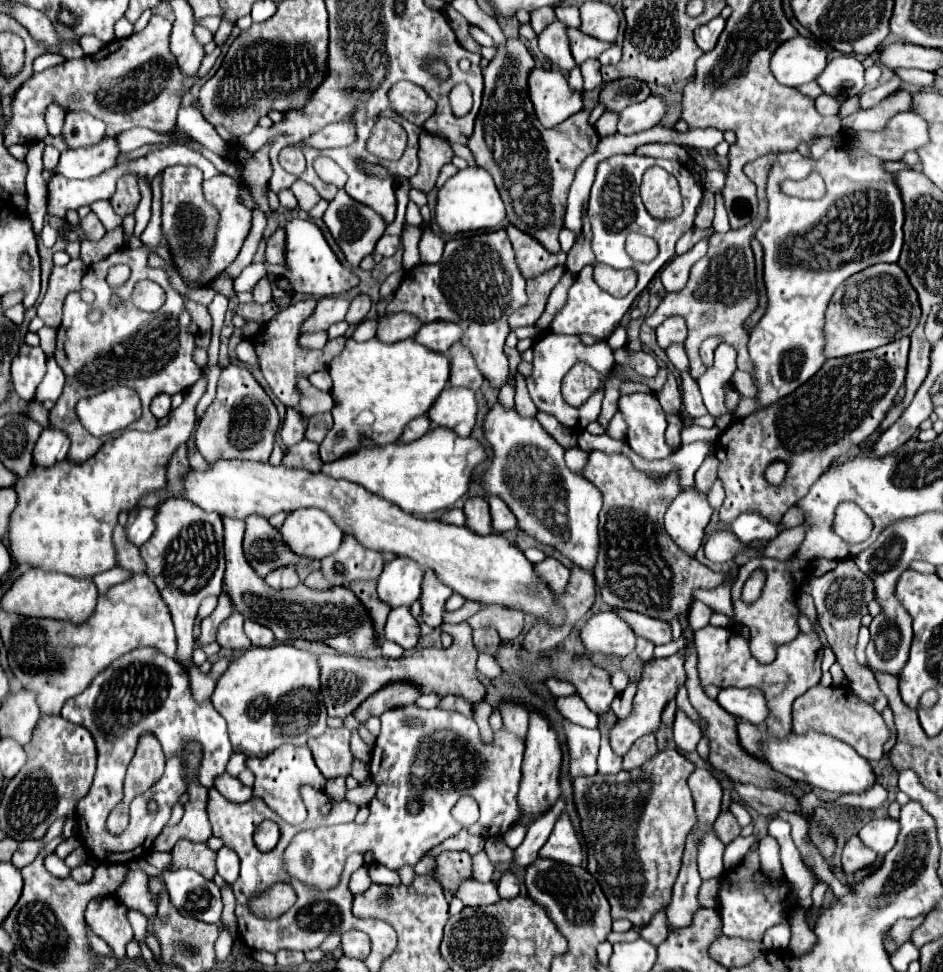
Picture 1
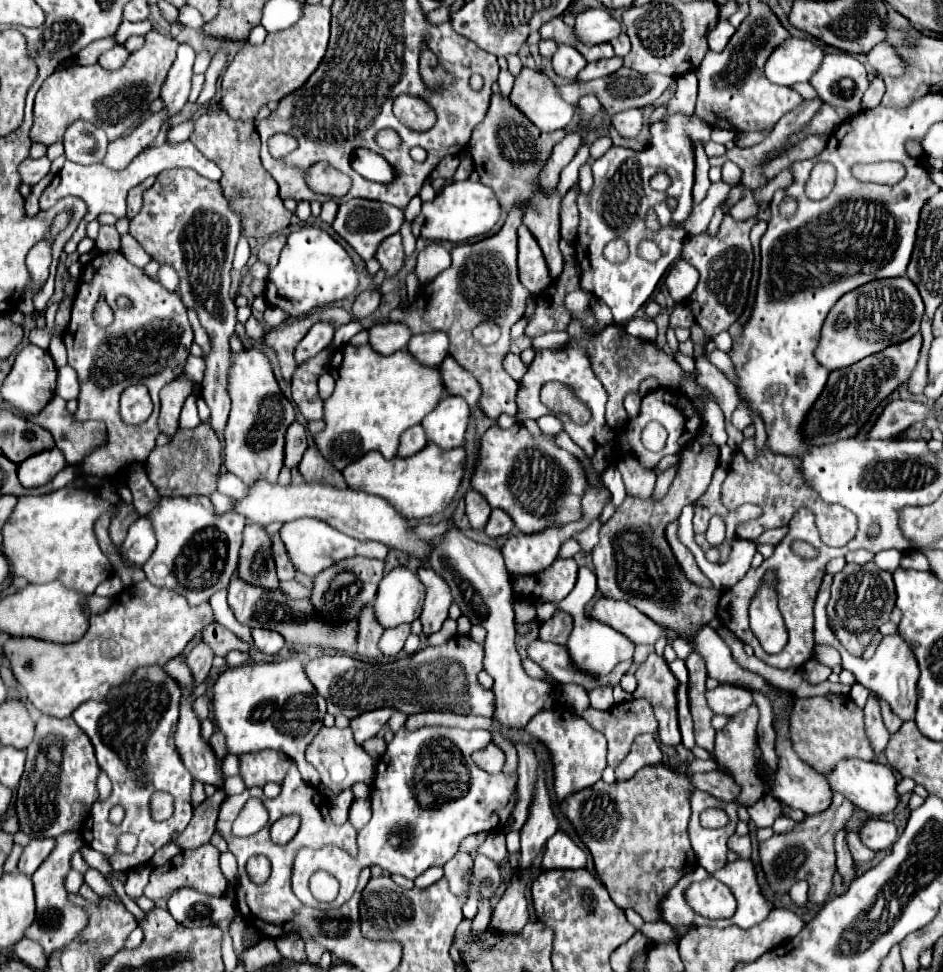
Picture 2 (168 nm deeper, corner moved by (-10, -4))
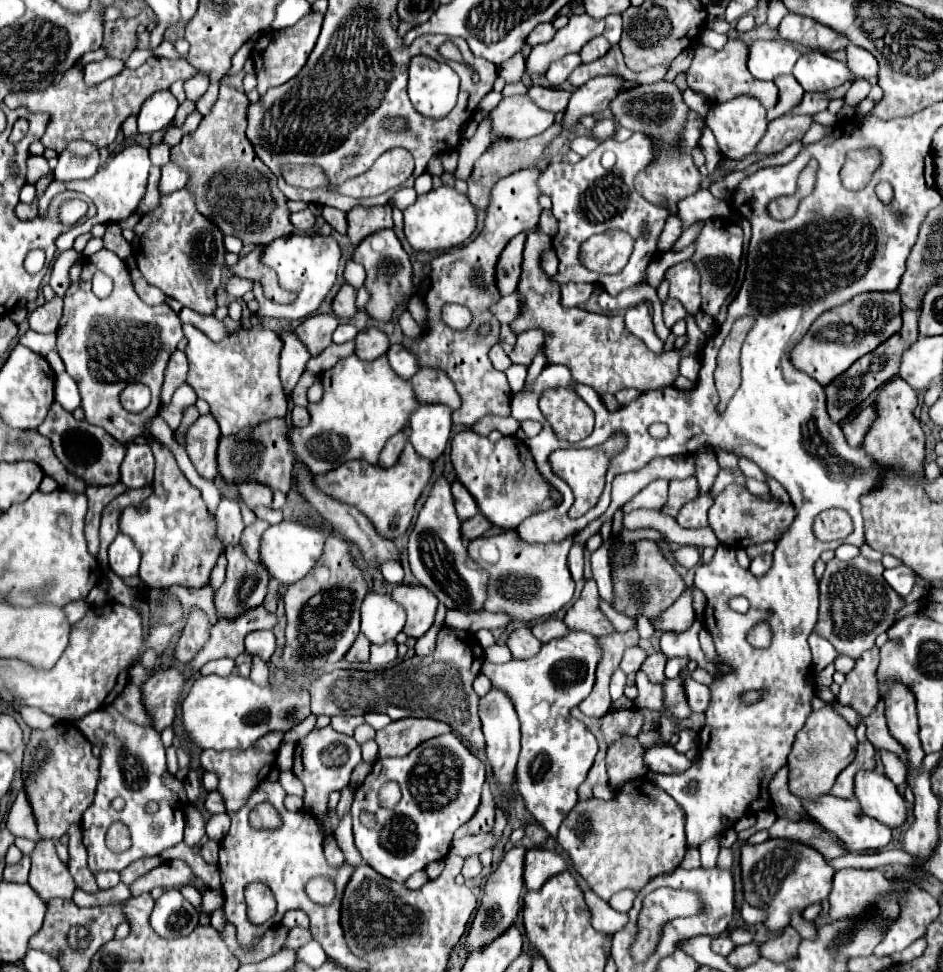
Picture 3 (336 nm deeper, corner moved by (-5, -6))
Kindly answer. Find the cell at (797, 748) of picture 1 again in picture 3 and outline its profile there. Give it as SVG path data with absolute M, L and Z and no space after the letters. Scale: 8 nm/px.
M876 770L858 772L854 794L862 806L862 810L886 824L888 828L898 828L908 818L908 808L904 798L898 794L896 786Z

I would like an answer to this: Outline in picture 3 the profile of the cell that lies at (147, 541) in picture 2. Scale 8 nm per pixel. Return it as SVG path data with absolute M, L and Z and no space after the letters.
M118 534L114 542L110 544L108 550L108 560L110 560L110 570L120 576L120 578L130 578L138 574L138 564L140 564L140 550L134 546L134 542Z

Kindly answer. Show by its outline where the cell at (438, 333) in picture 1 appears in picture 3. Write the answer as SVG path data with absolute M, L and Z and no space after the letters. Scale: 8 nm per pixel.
M390 346L386 352L390 368L400 376L400 378L412 378L418 372L418 360L414 354L410 354L404 346Z

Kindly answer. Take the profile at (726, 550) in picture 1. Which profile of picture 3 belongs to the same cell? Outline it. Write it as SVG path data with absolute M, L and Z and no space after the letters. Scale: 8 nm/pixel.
M680 546L678 550L672 552L672 556L684 568L694 568L698 564L698 560L700 560L700 552L694 546Z

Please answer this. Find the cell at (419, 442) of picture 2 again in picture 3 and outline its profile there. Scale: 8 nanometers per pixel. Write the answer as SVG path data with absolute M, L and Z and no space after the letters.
M402 432L394 434L394 436L386 442L386 446L382 448L378 466L382 466L382 468L390 468L390 466L394 466L396 460L398 460L398 456L400 456L400 452L402 452L402 448L404 448L404 442L406 442L406 436L404 436Z

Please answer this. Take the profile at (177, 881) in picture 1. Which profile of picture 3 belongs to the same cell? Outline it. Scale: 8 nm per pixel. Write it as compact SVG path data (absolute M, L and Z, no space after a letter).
M166 890L154 904L150 926L166 940L188 936L198 926L198 910L180 894L180 890Z

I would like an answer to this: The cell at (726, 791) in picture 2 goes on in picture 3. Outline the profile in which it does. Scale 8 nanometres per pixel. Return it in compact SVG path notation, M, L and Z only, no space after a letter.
M660 744L644 748L644 762L648 770L662 774L678 774L690 768L692 764L684 754L676 752L672 746L660 746Z

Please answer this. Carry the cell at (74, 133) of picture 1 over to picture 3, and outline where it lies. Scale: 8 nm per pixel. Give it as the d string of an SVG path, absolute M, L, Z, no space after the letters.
M86 140L70 142L68 148L58 156L58 166L54 168L54 180L70 182L92 178L98 170L98 150Z

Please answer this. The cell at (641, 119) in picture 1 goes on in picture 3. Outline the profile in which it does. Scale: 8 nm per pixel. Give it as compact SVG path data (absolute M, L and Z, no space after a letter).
M604 118L604 120L598 120L598 122L594 124L594 128L592 128L592 136L594 136L596 140L602 142L602 140L606 140L606 138L612 138L614 130L616 130L614 120L612 120L612 118Z

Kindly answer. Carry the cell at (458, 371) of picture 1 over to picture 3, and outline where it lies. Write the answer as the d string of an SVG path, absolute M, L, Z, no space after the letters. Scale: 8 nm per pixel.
M422 368L408 382L414 386L420 404L442 404L442 406L450 406L450 410L458 410L460 396L454 390L452 380L444 372Z

